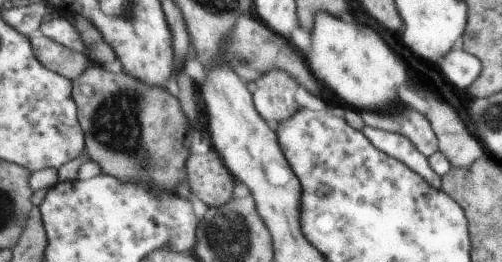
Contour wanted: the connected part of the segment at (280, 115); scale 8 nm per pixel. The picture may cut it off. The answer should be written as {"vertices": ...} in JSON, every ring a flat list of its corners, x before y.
{"vertices":[[280,70,269,71,256,82,254,103,267,124,278,123,297,112,299,108,294,103,296,84,289,74]]}

